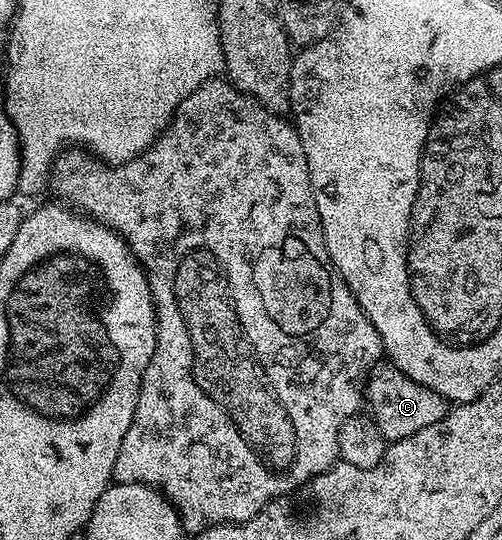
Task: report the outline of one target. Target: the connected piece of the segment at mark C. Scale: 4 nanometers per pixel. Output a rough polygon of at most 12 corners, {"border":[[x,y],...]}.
{"border":[[397,366],[368,375],[366,406],[388,444],[438,424],[447,398]]}

